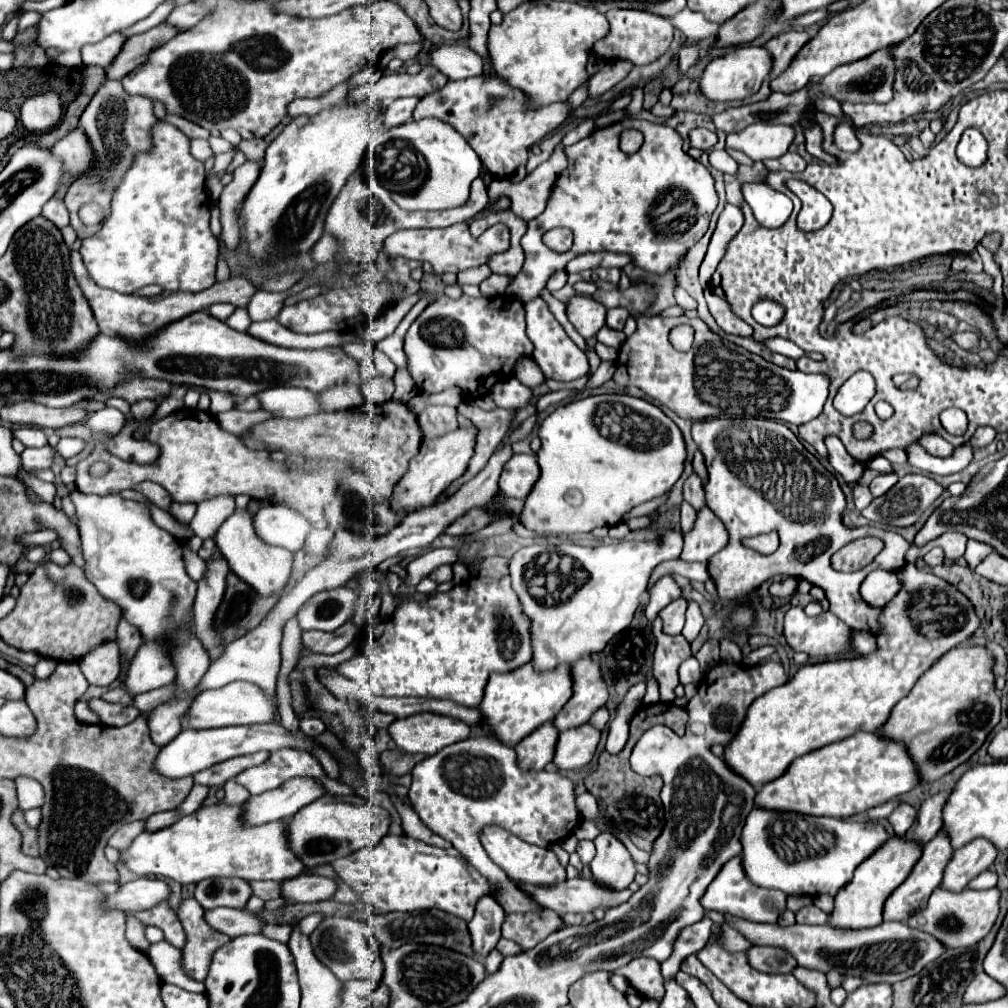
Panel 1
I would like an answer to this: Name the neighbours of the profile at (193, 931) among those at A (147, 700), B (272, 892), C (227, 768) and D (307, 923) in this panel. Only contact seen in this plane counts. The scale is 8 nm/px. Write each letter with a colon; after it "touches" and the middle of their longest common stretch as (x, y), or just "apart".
A: apart
B: apart
C: apart
D: apart

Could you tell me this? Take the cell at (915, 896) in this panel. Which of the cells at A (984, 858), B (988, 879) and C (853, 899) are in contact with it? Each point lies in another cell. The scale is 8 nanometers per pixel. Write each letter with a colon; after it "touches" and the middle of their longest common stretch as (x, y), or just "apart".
A: touches (945, 867)
B: apart
C: touches (901, 883)

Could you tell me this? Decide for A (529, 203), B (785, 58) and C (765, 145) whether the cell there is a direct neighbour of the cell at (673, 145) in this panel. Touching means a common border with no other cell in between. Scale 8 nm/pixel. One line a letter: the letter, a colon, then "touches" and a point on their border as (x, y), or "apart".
A: touches (554, 185)
B: apart
C: apart

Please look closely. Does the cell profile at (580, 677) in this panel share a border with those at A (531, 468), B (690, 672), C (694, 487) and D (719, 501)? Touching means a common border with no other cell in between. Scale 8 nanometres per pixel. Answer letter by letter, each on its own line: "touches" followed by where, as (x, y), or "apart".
A: apart
B: apart
C: apart
D: apart

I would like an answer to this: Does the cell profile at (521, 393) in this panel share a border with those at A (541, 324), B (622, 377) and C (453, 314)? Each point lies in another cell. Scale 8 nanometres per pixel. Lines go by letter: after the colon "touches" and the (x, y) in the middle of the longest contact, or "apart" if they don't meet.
A: apart
B: apart
C: touches (498, 381)

